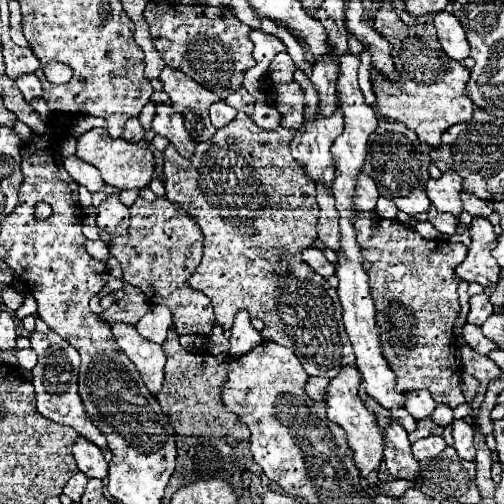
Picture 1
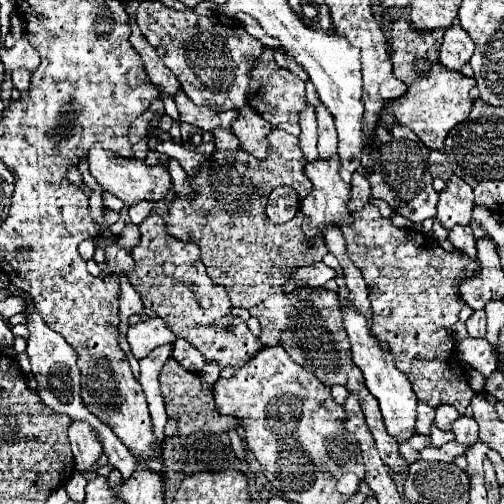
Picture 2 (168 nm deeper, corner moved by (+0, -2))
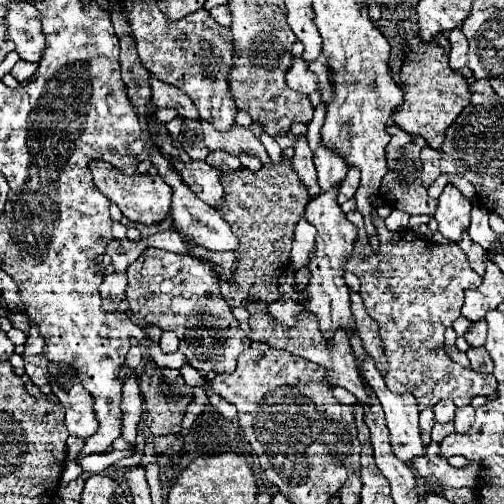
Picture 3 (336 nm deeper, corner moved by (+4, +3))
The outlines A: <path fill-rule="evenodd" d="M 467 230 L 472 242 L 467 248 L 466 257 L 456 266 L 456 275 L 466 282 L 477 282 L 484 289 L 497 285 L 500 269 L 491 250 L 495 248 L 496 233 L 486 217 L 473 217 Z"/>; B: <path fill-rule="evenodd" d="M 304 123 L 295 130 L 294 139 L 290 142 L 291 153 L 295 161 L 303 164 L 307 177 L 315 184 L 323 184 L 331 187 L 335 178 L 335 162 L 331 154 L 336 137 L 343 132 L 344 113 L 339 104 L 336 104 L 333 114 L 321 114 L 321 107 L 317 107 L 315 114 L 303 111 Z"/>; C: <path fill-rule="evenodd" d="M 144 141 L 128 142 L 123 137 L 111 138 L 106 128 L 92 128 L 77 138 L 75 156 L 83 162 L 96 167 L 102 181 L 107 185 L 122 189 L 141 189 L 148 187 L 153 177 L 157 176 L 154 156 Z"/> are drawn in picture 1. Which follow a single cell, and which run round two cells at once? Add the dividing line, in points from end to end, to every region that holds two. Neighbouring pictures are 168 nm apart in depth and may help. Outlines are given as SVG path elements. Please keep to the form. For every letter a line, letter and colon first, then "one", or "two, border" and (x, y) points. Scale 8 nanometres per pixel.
A: one
B: one
C: one

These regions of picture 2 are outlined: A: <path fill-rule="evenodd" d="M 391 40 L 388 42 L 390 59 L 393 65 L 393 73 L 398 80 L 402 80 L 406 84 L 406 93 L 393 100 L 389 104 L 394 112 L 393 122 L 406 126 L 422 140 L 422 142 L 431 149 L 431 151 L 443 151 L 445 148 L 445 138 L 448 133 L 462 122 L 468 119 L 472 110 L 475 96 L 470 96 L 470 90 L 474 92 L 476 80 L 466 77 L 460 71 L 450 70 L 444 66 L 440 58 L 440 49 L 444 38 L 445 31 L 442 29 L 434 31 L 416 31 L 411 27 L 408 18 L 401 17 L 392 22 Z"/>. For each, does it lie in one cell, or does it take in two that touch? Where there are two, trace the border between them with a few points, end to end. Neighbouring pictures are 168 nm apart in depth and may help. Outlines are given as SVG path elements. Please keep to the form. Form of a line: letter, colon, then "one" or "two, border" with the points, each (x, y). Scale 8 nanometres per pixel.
A: one

